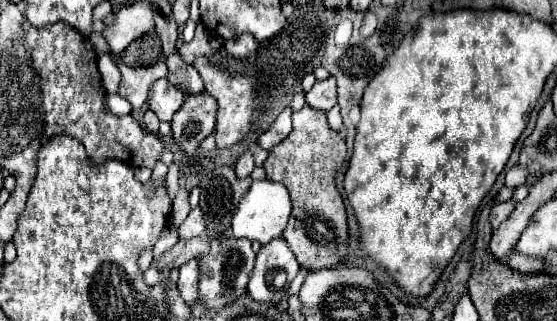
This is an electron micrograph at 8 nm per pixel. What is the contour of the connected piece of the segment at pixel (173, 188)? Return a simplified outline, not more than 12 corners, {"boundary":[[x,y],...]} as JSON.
{"boundary":[[175,163],[166,175],[171,204],[179,191],[179,169]]}

